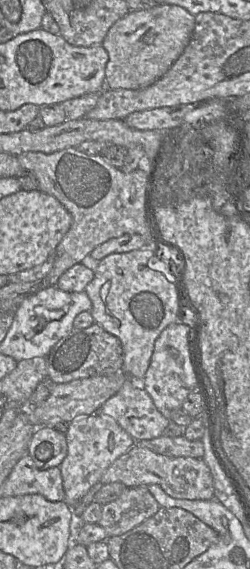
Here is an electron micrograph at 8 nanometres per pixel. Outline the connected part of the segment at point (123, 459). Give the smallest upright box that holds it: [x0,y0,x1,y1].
[100,442,214,500]

